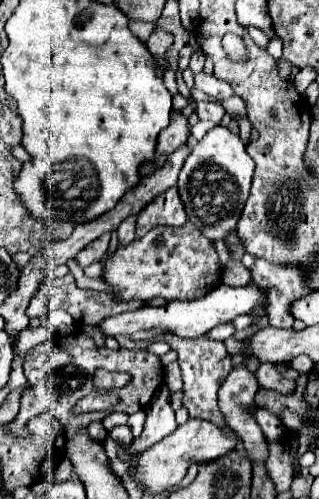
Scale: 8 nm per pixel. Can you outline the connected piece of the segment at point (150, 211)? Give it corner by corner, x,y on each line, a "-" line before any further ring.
176,187
168,189
152,205
146,205
136,219
136,239
146,235
150,229
158,225
166,227
182,227
186,223
186,213
180,205
180,195
176,193

